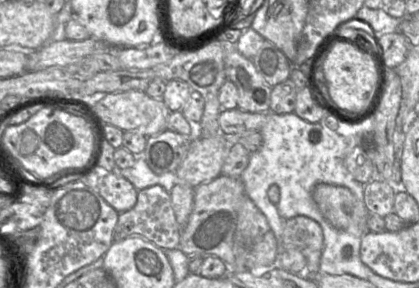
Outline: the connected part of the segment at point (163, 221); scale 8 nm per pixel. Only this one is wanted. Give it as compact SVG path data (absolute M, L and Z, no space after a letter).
M159 185L138 191L135 205L128 211L119 214L113 230L113 240L120 241L128 237L141 237L160 249L177 249L181 229L176 220L170 193Z

